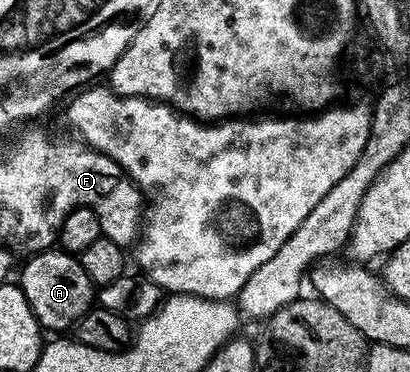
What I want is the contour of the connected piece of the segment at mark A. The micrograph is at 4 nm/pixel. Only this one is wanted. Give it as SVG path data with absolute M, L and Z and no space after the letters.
M49 248L31 255L25 262L28 263L20 270L18 284L45 331L75 327L81 316L93 309L94 287L90 276L86 276L79 257L59 248Z

